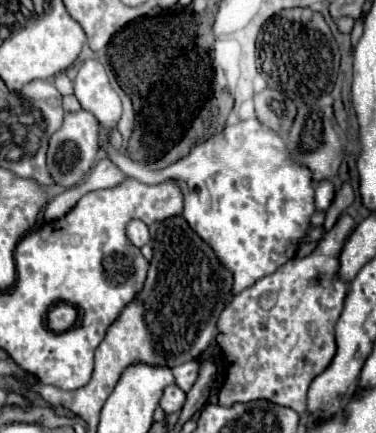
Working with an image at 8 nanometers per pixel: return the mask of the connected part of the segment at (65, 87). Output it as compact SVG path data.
M61 72L61 74L55 76L55 88L57 88L63 96L65 96L65 94L73 94L73 82L67 78L65 72Z

